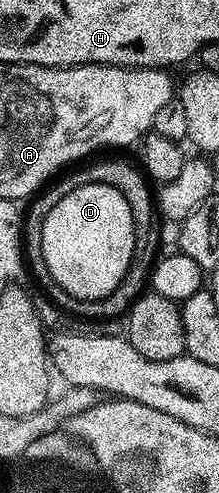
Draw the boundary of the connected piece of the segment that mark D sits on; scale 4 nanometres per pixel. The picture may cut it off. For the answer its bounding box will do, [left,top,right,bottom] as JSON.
[41,183,135,301]

